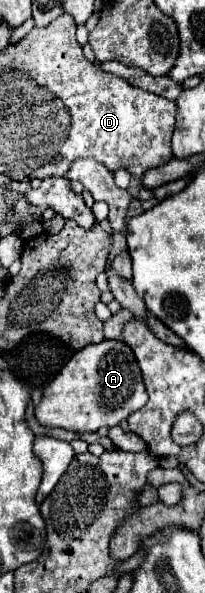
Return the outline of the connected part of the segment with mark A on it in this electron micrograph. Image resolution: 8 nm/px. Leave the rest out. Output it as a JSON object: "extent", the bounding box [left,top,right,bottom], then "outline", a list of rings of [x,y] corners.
{"extent":[34,340,148,434],"outline":[[[102,340],[78,350],[62,372],[44,388],[44,398],[34,414],[42,426],[64,428],[76,434],[116,426],[148,400],[134,352],[124,340]]]}

